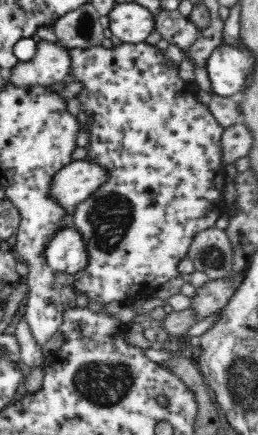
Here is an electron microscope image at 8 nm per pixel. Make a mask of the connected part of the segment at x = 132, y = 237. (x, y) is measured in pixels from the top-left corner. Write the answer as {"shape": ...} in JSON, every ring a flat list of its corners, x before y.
{"shape":[[144,41,135,44,122,42,121,45,111,48,94,45,94,47,88,49,80,47,66,49,71,60,69,74,74,77,74,82,82,84,82,91,78,93,76,98,78,98,80,110,88,118,89,142,85,147,87,154,84,160,94,162,94,164,106,170,105,183,98,187,92,196,89,196,84,202,80,202,71,214,74,228,80,232,80,236,84,240,88,263,86,263,83,270,73,275,73,282,68,286,74,293,75,299,78,299,78,296,81,295,81,298,86,296,88,301,102,305,111,301,119,301,126,305,134,302,135,299,147,297,155,288,168,283,170,279,174,279,179,274,176,265,178,265,179,260,186,257,186,251,188,251,194,236,198,231,204,231,208,227,215,227,218,217,222,217,225,204,223,189,228,183,225,180,225,167,222,164,222,150,220,150,220,137,224,132,224,128,217,123,206,104,198,98,198,91,193,84,185,83,184,79,180,78,180,65,169,65,165,52,159,51,156,45]]}

